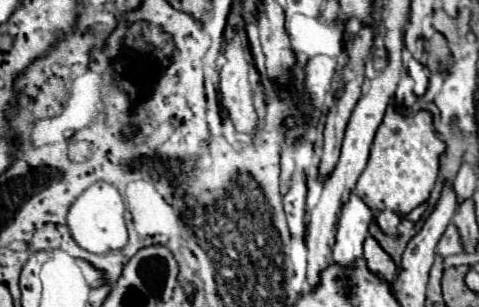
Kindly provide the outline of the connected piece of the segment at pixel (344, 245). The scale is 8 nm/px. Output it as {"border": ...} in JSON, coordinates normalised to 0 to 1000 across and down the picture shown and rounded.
{"border":[[[733,635],[712,694],[704,792],[695,805],[695,857],[737,870],[737,857],[758,837],[758,785],[766,772],[775,713],[775,681],[745,635]]]}

